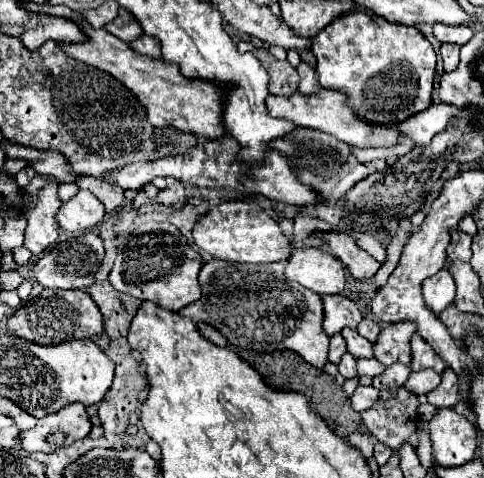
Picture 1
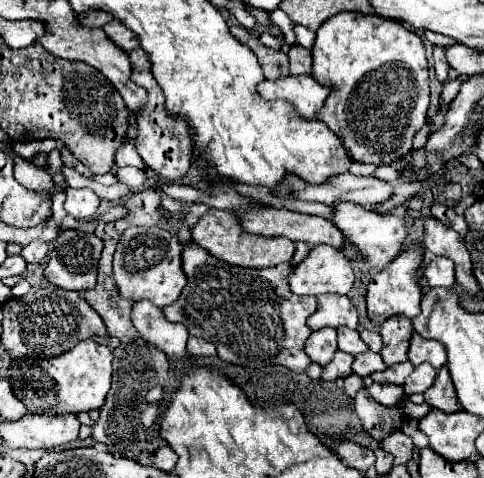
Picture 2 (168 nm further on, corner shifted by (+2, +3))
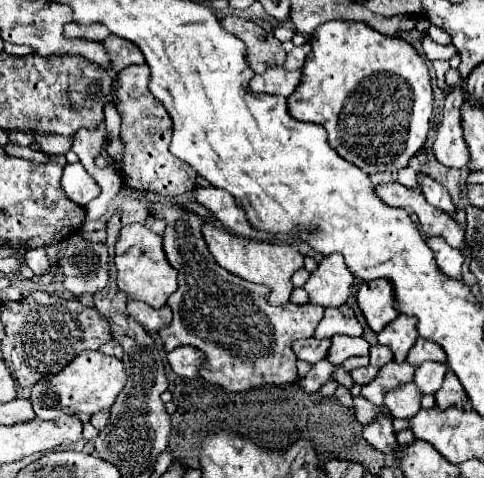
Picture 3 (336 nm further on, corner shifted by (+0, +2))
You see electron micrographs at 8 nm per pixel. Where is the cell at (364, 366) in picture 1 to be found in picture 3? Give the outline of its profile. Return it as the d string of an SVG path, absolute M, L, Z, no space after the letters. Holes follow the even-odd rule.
M363 366L363 368L355 368L351 370L351 376L355 380L355 384L369 384L375 376L379 374L379 368L377 366Z

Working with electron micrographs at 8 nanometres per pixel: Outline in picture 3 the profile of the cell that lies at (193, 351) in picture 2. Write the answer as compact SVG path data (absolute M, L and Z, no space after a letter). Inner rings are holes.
M179 346L167 354L167 360L171 368L177 370L179 376L185 376L185 378L195 378L205 364L203 352L195 346Z

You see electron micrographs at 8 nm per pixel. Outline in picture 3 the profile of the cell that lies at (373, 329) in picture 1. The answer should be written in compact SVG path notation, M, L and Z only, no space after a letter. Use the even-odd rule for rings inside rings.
M381 344L371 346L371 364L373 366L381 368L381 366L385 366L391 360L393 360L393 354L391 354L391 350L387 346L381 346Z

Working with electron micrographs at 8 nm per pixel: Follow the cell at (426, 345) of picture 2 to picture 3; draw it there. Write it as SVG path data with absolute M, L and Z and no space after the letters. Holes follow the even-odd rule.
M417 338L417 342L413 344L413 348L409 350L409 356L407 356L407 362L411 362L415 368L421 366L423 362L427 360L433 360L433 362L447 362L447 356L443 352L443 348L431 340L423 340L423 338Z

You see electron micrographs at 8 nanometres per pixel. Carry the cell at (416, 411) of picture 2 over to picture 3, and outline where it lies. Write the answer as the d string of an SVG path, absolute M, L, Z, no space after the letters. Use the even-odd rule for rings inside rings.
M352 394L353 397L358 397L358 399L353 399L354 400L354 414L357 420L364 425L368 426L372 424L374 421L377 419L378 413L383 413L386 415L390 414L390 411L386 406L375 406L373 405L369 400L363 398L359 394L355 396L355 394Z

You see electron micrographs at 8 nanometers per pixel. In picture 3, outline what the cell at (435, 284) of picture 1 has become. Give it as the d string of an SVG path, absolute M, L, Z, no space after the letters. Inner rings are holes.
M429 238L427 244L433 248L435 252L435 260L439 270L453 280L461 280L461 264L463 264L463 254L451 246L447 246L447 242L443 242L443 238Z

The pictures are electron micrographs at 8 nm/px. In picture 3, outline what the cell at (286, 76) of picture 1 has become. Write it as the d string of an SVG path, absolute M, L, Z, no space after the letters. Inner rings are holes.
M225 16L221 18L221 26L247 44L247 62L257 74L283 66L285 50L271 32L265 32L261 26L241 16Z

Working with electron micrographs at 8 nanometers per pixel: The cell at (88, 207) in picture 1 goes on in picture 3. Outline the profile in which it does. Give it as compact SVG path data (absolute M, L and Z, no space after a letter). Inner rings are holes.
M67 164L65 166L61 186L63 186L67 198L81 208L87 208L87 204L101 194L101 188L85 172L85 168L81 164Z

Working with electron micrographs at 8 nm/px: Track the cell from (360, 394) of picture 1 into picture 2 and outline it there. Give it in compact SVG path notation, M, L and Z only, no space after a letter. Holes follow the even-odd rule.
M373 383L367 391L381 405L399 405L405 397L401 385L389 385L389 383L381 383L381 385Z

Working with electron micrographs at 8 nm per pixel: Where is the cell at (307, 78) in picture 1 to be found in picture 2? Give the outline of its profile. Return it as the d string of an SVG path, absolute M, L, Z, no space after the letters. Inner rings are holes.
M295 45L289 49L289 73L291 75L309 75L311 73L311 51Z

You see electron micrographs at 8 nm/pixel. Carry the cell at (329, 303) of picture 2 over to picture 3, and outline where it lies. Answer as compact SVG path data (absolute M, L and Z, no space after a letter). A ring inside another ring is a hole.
M343 304L339 308L325 308L325 316L315 328L315 338L331 338L335 334L349 334L349 336L361 336L363 328L351 310L349 304Z

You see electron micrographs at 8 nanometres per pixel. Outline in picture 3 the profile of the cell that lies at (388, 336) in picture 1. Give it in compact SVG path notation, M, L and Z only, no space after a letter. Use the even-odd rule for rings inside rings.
M399 314L393 322L389 322L381 332L379 332L379 344L385 344L393 350L393 360L403 362L407 358L409 348L417 340L417 330L415 330L417 318L415 316L405 316Z

